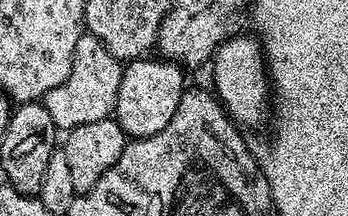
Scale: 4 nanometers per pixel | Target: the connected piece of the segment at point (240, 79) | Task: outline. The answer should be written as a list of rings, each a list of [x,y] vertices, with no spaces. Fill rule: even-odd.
[[[244,37],[226,39],[216,49],[210,62],[214,93],[220,105],[228,111],[229,119],[241,125],[262,121],[264,113],[270,110],[270,75],[266,69],[264,51],[260,49],[260,43],[255,37]]]

